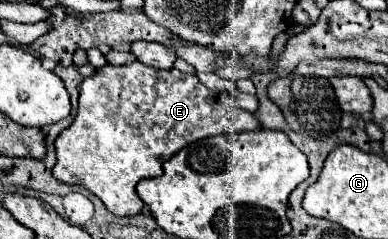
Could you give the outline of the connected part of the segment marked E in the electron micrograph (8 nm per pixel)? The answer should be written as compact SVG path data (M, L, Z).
M140 61L130 65L104 65L96 69L92 77L86 77L80 85L80 103L76 119L68 129L64 129L56 139L56 165L52 175L68 185L82 185L92 191L106 207L118 217L136 215L142 211L144 203L136 193L136 183L144 177L158 177L162 173L162 163L170 159L176 151L192 141L206 139L220 133L242 133L260 127L254 113L220 107L220 97L198 81L196 75L188 75L176 69L158 71Z

